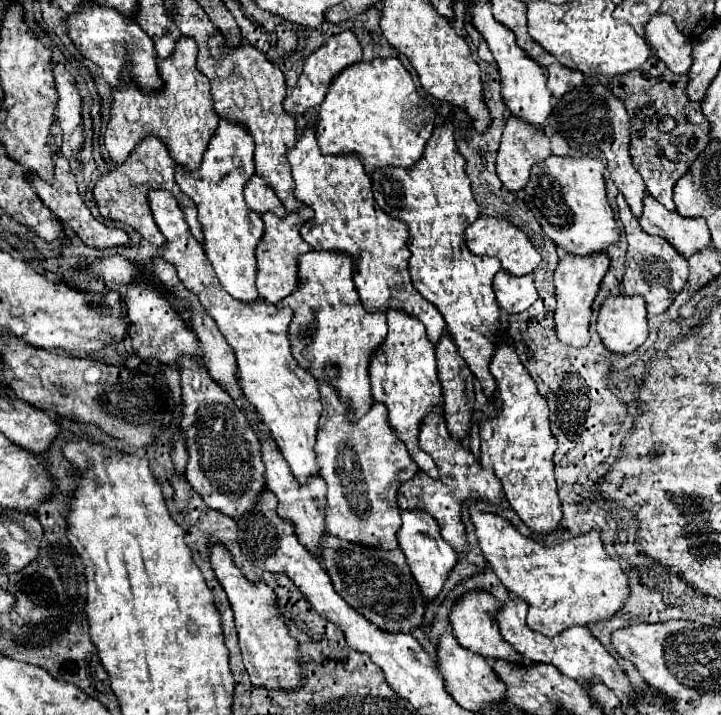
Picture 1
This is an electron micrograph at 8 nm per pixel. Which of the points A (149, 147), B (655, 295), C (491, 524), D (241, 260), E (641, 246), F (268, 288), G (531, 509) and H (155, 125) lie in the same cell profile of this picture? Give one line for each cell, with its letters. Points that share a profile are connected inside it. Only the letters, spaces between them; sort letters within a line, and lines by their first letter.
A
B E
C
D
F
G
H

